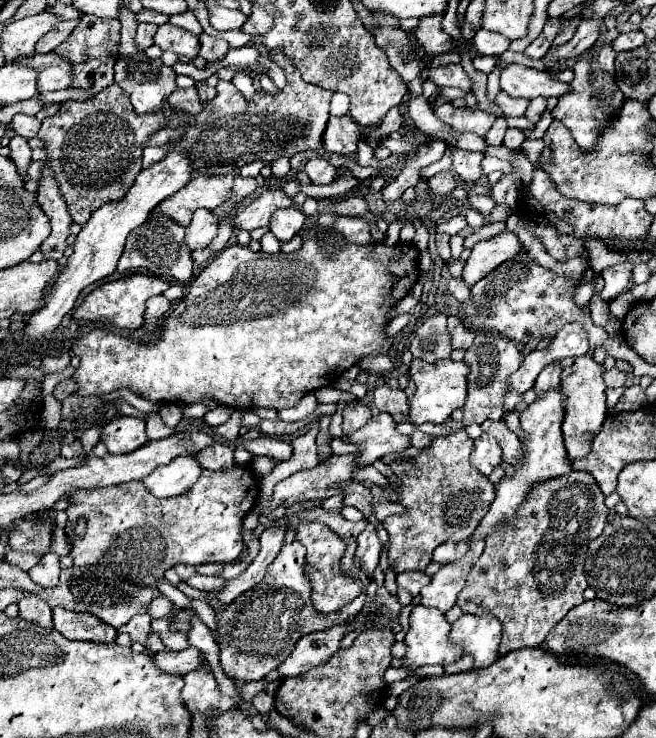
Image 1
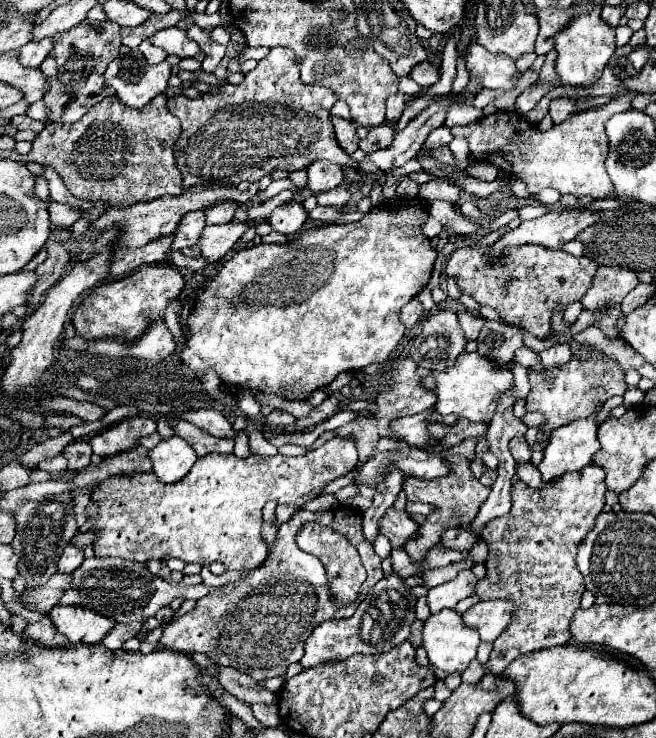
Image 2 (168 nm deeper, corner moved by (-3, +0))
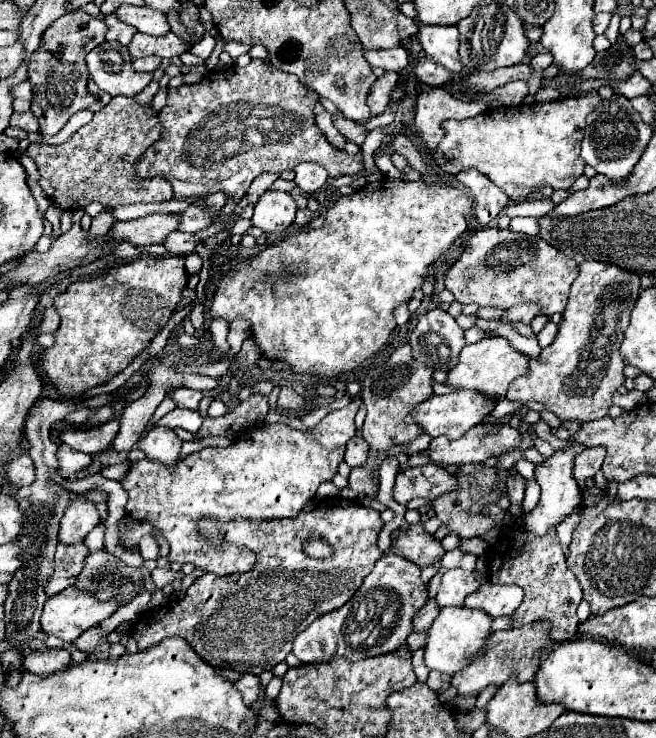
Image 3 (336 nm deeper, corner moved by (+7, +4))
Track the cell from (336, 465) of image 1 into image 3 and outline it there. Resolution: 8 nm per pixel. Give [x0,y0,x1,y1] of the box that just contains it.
[426,425,520,469]

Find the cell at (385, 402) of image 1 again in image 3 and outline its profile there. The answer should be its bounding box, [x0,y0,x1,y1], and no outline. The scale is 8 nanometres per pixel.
[348,345,434,495]

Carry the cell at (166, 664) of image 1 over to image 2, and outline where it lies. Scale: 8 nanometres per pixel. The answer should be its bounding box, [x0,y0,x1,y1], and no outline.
[218,667,276,705]

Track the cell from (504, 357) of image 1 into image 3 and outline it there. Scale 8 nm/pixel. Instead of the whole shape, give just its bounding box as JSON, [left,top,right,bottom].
[500,305,538,323]

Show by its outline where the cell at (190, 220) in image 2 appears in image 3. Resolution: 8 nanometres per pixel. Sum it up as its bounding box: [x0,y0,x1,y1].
[112,213,180,245]

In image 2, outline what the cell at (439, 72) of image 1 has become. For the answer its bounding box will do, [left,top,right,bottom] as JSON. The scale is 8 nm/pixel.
[408,61,438,87]

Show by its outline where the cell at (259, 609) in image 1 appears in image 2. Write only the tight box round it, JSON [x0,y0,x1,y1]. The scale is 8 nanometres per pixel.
[160,509,384,683]

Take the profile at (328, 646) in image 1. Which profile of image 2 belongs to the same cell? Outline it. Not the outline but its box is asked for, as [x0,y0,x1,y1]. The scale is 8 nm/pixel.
[300,571,418,669]

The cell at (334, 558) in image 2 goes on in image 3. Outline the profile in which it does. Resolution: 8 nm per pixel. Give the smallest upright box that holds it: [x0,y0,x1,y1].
[304,537,332,559]

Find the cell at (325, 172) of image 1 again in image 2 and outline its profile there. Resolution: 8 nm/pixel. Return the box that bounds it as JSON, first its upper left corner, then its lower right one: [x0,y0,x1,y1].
[308,161,344,193]

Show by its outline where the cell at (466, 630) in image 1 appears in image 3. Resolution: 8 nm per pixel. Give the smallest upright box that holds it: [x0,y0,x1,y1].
[464,585,522,619]

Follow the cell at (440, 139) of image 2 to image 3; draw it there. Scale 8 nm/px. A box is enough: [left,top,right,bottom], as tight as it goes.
[416,85,488,151]

